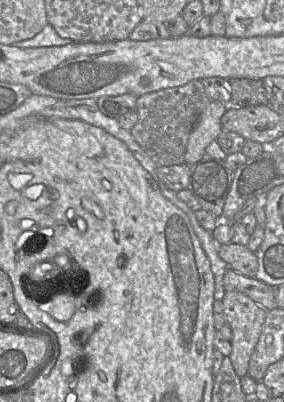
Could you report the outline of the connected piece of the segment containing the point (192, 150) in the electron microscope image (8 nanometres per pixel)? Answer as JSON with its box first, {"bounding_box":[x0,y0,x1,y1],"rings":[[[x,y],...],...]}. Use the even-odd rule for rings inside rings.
{"bounding_box":[185,101,229,165],"rings":[[[212,101],[204,109],[192,130],[185,152],[185,164],[192,165],[204,155],[207,146],[217,139],[222,131],[221,118],[229,105]]]}

